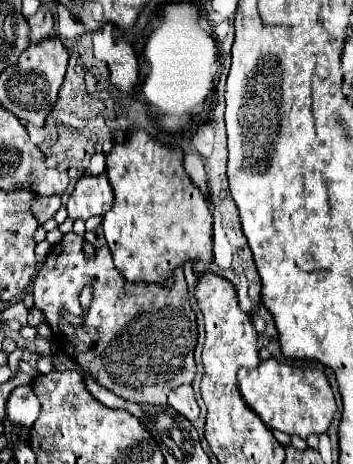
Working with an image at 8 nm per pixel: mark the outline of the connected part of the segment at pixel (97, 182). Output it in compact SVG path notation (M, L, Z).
M106 174L82 176L74 186L66 208L72 220L88 220L90 216L104 216L112 208L112 202L114 194Z

